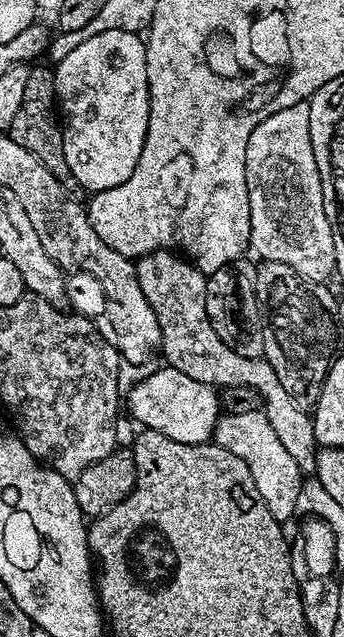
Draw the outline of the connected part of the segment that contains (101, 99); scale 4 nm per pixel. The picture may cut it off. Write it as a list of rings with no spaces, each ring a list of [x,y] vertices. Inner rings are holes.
[[[103,30],[99,34],[87,38],[87,42],[83,42],[81,46],[76,47],[75,50],[67,54],[67,58],[63,58],[62,61],[55,64],[57,103],[60,115],[63,117],[63,127],[61,130],[63,134],[63,154],[67,158],[70,177],[74,181],[77,179],[86,188],[86,193],[106,192],[123,182],[127,182],[127,178],[131,178],[131,174],[139,162],[139,154],[143,154],[143,142],[147,138],[147,122],[149,121],[149,83],[147,82],[147,54],[145,53],[147,44],[146,41],[141,41],[141,38],[135,32]]]

